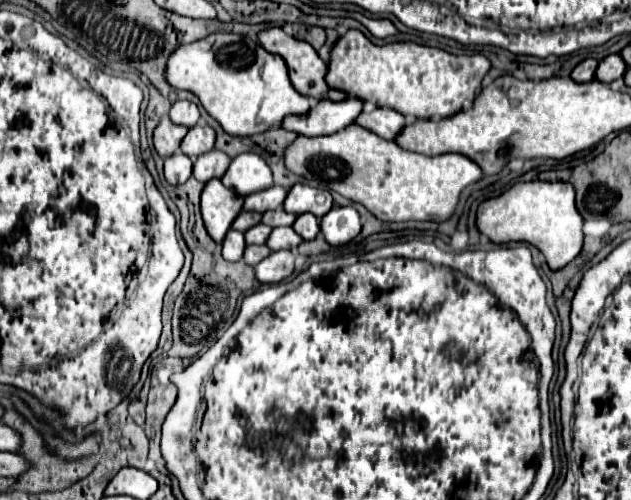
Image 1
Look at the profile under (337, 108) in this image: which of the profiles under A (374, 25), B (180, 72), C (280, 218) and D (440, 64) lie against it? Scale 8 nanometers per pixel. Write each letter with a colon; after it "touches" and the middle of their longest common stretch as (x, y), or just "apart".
A: apart
B: touches (295, 114)
C: apart
D: touches (357, 98)

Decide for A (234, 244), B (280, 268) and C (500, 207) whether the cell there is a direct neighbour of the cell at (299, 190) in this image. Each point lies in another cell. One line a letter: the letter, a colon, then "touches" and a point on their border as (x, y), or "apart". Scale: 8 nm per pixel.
A: apart
B: apart
C: apart

